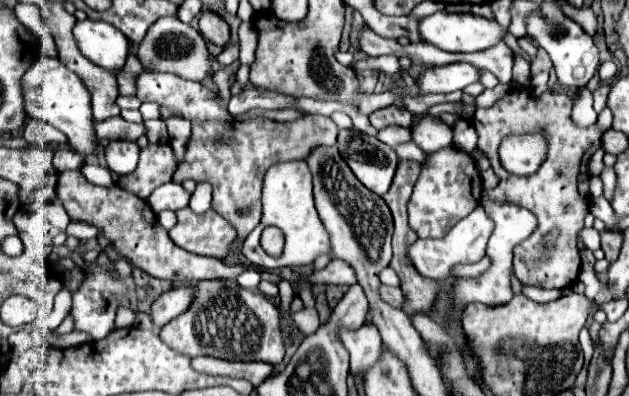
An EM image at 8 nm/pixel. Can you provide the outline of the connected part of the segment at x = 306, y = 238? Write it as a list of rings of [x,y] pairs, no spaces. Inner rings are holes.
[[[302,160],[292,162],[280,162],[266,170],[264,174],[264,188],[262,188],[262,220],[256,230],[250,232],[250,236],[244,242],[242,254],[262,270],[270,270],[270,262],[280,262],[276,268],[290,266],[303,266],[312,264],[321,254],[327,254],[332,258],[330,236],[314,208],[312,200],[312,176]],[[266,226],[278,226],[284,232],[286,246],[280,258],[268,256],[260,246],[260,234]]]

